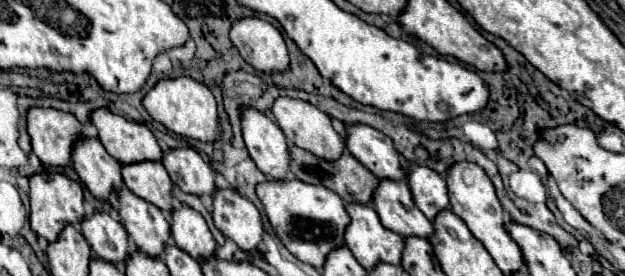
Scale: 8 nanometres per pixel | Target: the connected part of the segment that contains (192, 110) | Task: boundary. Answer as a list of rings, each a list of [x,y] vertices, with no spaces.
[[[189,77],[179,79],[163,79],[159,81],[143,99],[143,107],[147,113],[161,125],[165,125],[169,131],[197,139],[203,143],[213,143],[221,137],[219,127],[219,115],[217,115],[217,101],[213,93],[199,81],[193,81]]]

